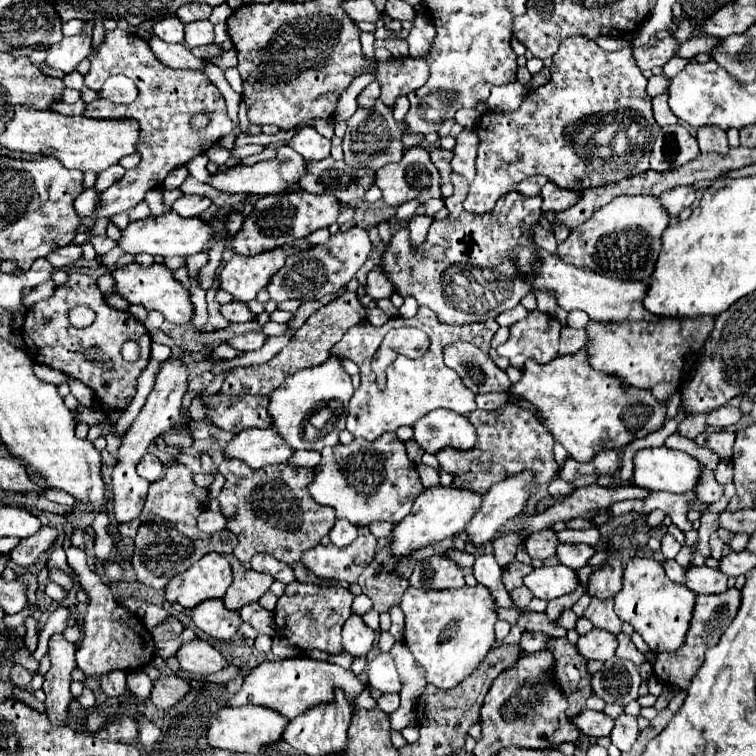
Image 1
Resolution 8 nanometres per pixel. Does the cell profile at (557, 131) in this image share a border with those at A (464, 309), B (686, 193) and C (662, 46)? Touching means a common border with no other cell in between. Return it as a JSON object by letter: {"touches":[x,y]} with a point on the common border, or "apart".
{"A":{"touches":[492,208]},"B":"apart","C":{"touches":[634,60]}}

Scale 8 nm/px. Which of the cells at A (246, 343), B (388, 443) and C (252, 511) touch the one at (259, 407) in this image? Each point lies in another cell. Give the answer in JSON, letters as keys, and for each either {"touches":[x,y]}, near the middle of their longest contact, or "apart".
{"A":"apart","B":"apart","C":"apart"}

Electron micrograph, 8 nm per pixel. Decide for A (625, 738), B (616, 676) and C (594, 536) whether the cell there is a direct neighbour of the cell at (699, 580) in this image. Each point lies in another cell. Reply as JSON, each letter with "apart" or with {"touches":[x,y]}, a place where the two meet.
{"A":"apart","B":"apart","C":"apart"}

